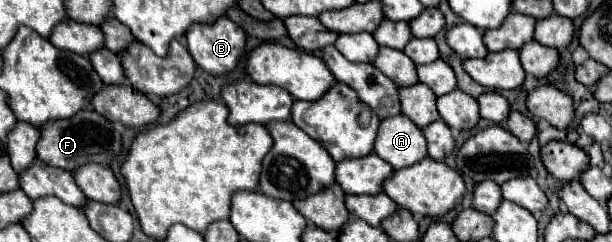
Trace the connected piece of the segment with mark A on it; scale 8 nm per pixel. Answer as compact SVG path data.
M387 117L379 125L375 151L395 169L403 169L427 157L427 141L423 131L407 117Z

